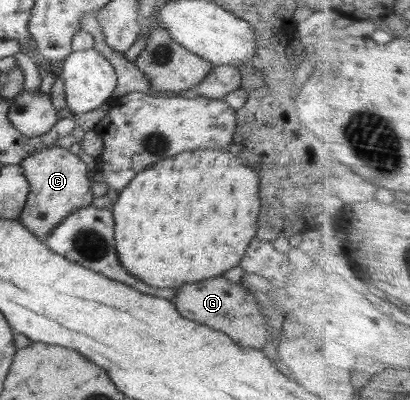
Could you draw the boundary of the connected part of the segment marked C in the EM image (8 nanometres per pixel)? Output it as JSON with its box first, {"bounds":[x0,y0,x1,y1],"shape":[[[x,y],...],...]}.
{"bounds":[18,147,91,240],"shape":[[[61,147],[43,148],[29,154],[18,165],[30,184],[25,208],[18,219],[29,232],[45,240],[57,224],[61,224],[71,212],[91,205],[91,184],[87,177],[86,164],[70,149]]]}

